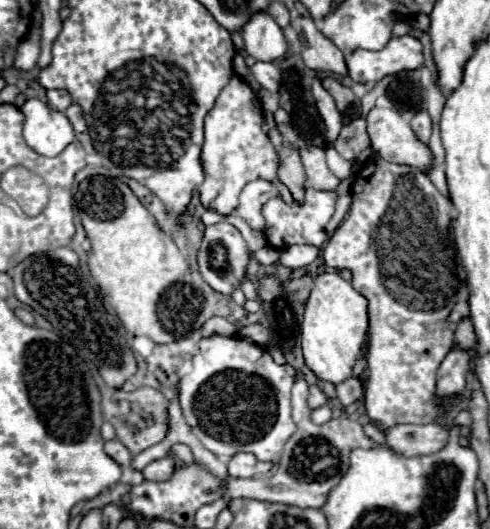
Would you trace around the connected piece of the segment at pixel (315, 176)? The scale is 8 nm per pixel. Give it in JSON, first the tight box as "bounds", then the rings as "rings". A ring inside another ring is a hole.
{"bounds":[301,146,339,190],"rings":[[[317,146],[301,148],[303,166],[307,172],[307,186],[315,190],[335,190],[339,186],[339,178],[327,168],[325,150]]]}

